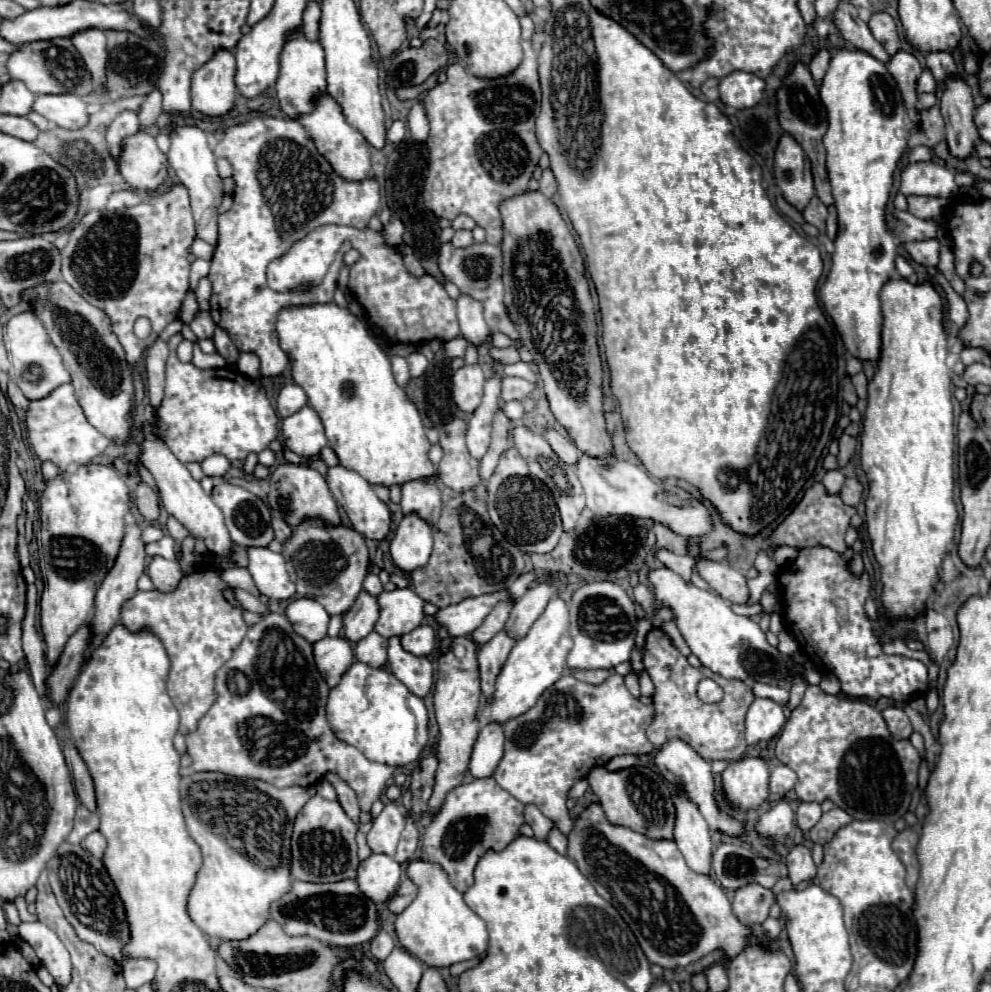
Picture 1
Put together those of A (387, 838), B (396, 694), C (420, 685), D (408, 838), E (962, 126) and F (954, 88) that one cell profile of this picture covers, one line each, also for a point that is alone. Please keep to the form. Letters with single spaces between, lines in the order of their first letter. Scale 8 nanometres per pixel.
A
B
C
D
E F

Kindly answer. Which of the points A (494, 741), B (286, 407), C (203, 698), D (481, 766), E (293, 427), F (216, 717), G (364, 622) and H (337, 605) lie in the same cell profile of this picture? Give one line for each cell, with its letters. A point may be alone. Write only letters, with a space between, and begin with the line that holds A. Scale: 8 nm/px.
A D
B
C
E
F
G
H

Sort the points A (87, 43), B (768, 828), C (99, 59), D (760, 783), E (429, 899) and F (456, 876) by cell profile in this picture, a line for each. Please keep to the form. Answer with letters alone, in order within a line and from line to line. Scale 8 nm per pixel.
A C
B
D
E
F

